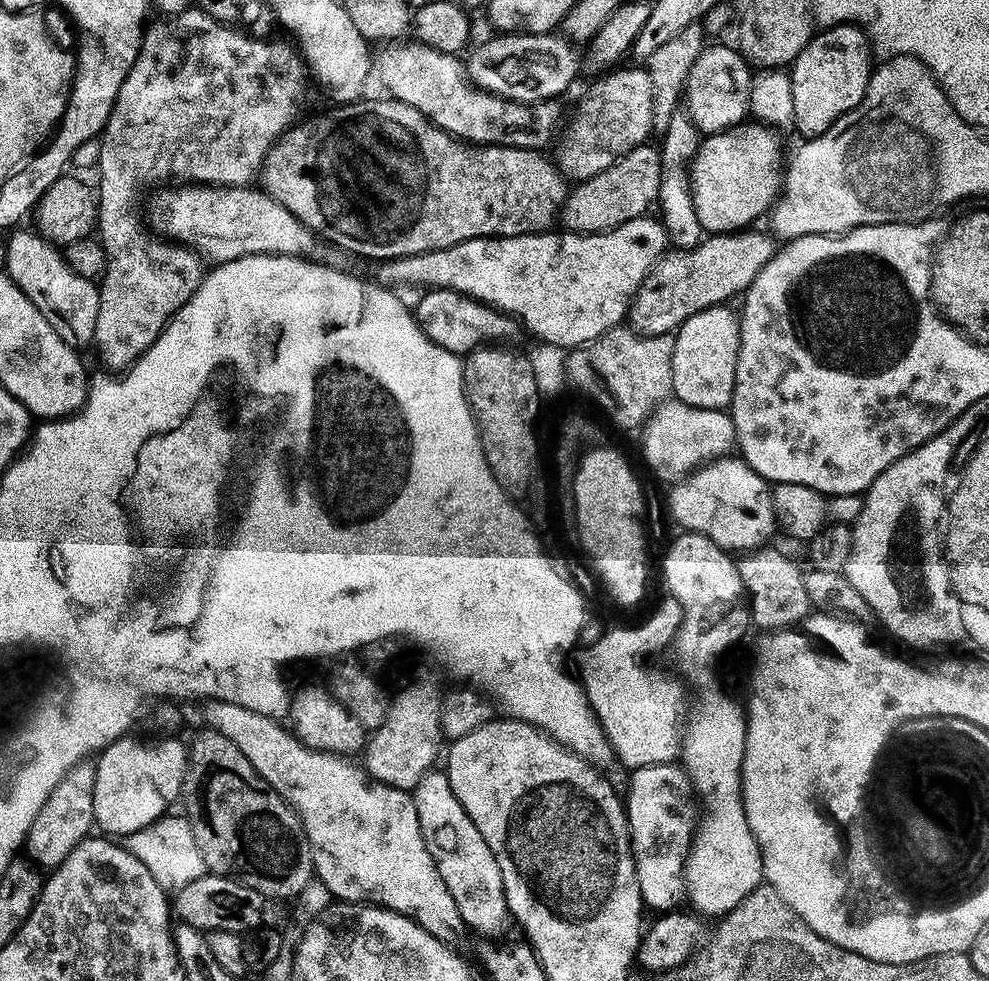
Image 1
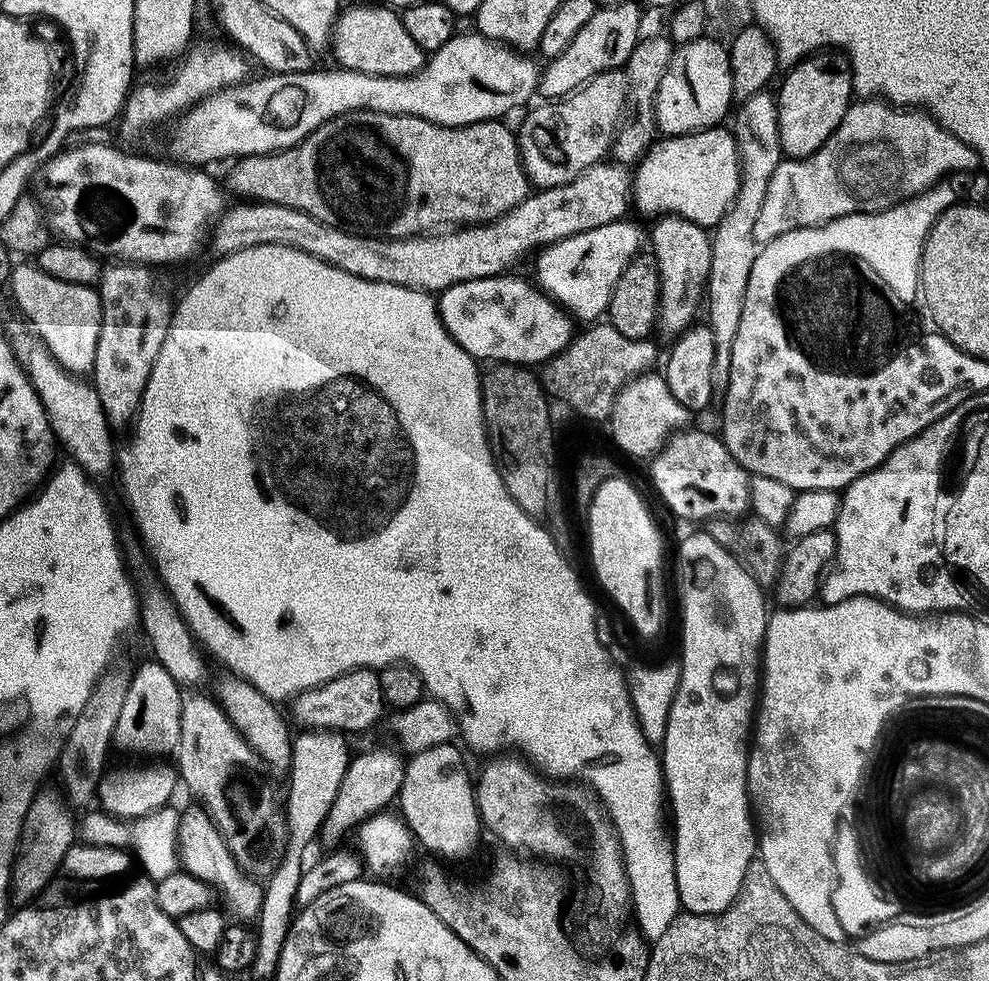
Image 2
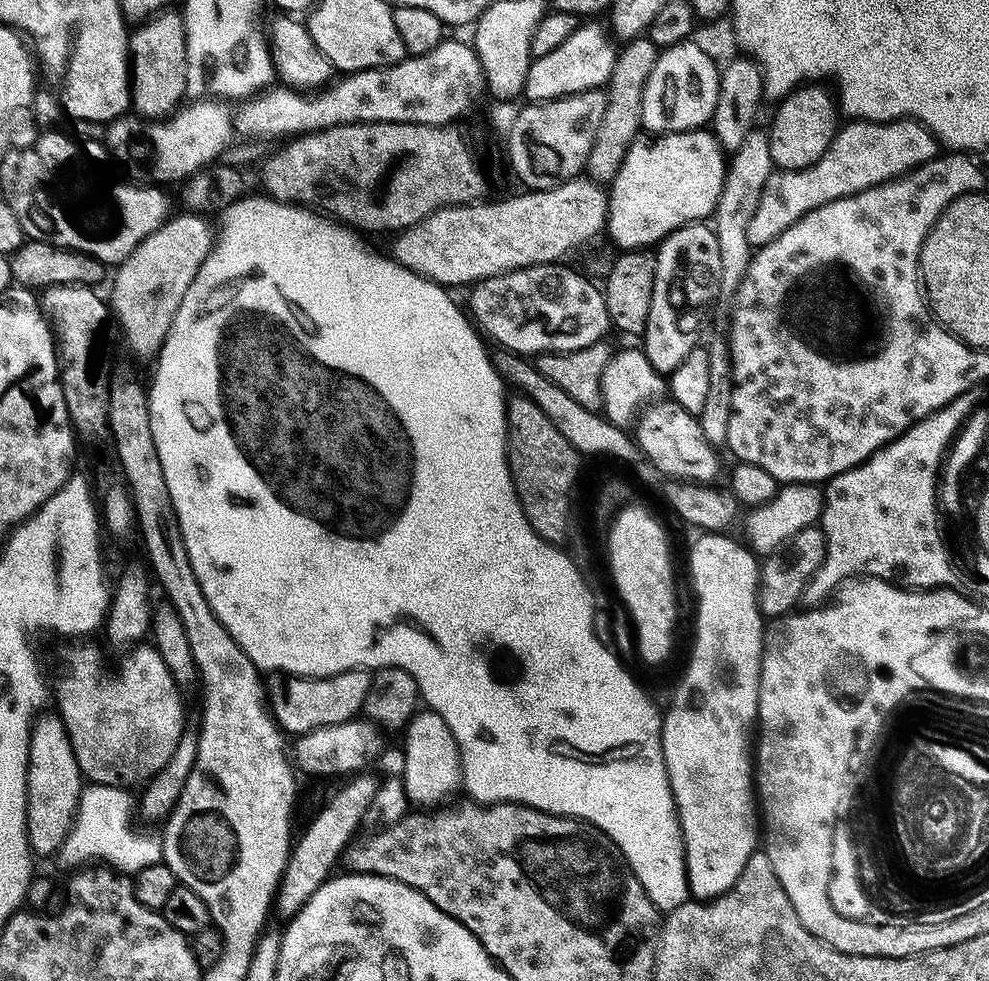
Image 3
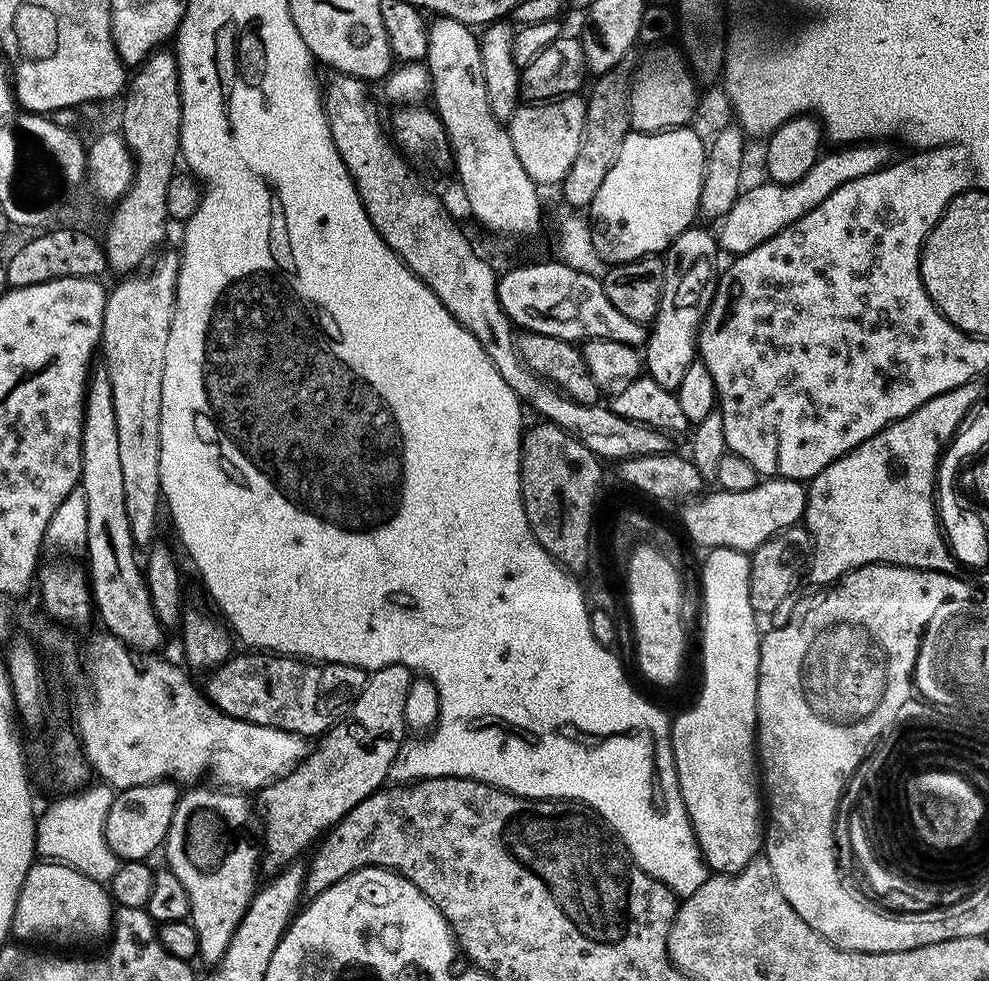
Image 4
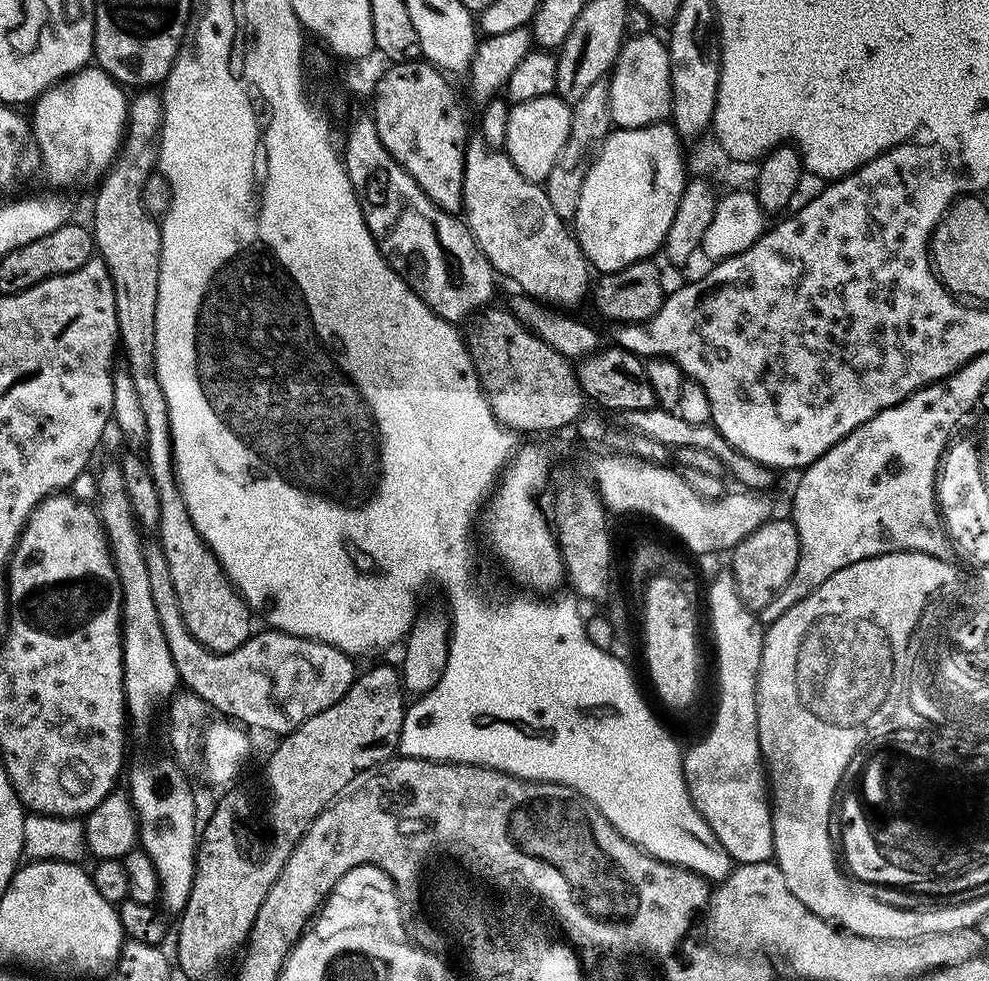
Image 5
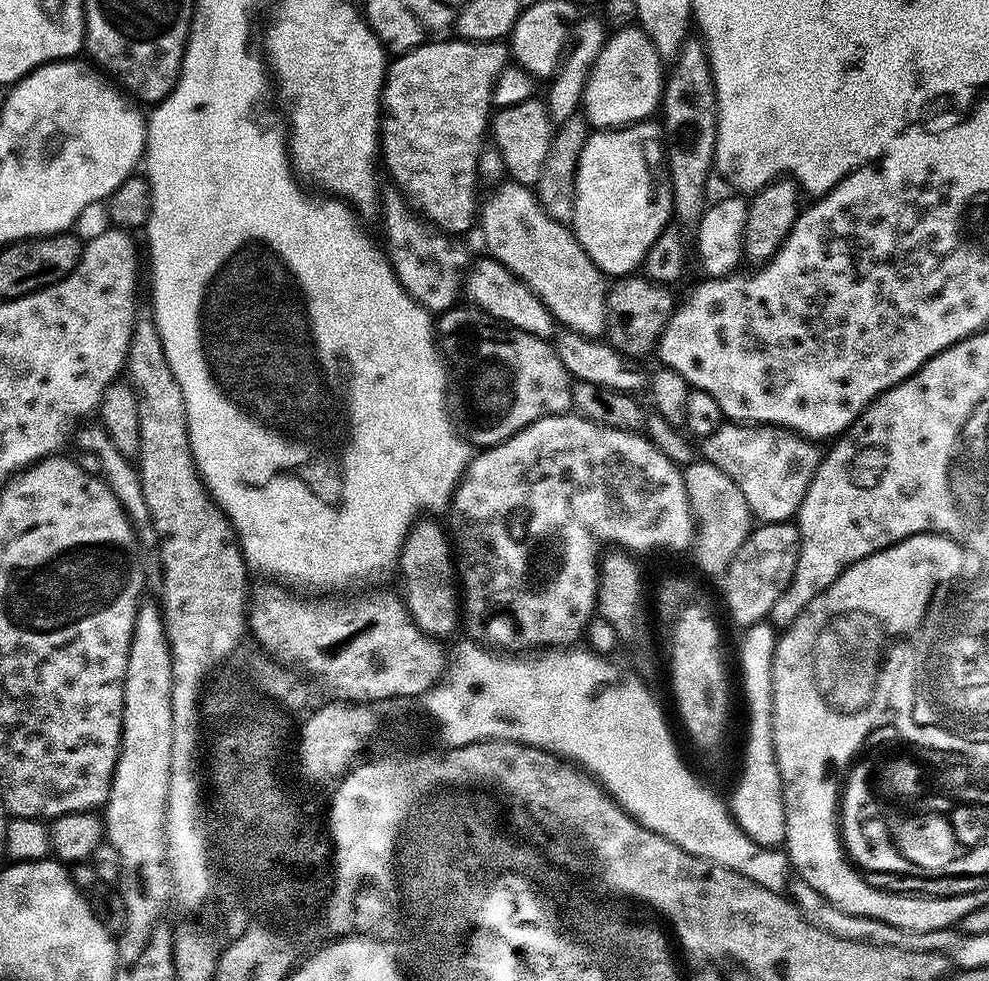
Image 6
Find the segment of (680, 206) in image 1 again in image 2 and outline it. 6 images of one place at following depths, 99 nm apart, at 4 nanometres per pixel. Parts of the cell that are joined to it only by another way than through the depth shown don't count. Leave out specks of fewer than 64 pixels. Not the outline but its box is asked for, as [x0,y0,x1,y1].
[651,214,712,336]

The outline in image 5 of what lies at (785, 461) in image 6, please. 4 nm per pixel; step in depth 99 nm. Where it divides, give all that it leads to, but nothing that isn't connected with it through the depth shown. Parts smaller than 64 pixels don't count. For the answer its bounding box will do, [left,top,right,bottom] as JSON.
[626,406,773,490]

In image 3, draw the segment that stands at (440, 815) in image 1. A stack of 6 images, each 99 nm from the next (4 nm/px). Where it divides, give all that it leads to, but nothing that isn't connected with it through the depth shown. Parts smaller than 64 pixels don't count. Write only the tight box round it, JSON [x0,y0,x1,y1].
[402,710,462,810]

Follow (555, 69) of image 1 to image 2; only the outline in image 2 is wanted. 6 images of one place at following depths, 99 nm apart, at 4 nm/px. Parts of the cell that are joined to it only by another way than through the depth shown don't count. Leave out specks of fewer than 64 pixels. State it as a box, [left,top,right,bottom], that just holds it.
[168,30,542,166]

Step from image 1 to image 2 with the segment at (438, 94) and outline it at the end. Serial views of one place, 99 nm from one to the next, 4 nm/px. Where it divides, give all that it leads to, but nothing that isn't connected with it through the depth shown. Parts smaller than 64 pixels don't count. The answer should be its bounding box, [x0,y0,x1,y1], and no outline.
[330,7,426,76]

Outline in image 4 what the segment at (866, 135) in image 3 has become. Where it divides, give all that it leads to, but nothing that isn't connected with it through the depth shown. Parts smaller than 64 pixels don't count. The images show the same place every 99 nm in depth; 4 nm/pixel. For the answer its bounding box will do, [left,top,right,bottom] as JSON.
[719,142,890,257]

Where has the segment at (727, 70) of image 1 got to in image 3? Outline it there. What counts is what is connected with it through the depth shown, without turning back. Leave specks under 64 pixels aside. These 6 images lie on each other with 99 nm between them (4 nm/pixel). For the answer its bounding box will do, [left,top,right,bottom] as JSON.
[641,42,721,133]

